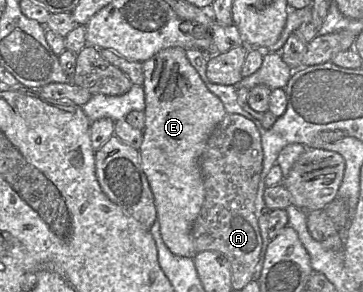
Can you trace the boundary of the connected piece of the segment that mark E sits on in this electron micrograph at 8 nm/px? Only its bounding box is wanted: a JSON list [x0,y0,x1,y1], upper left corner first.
[138,48,227,258]

